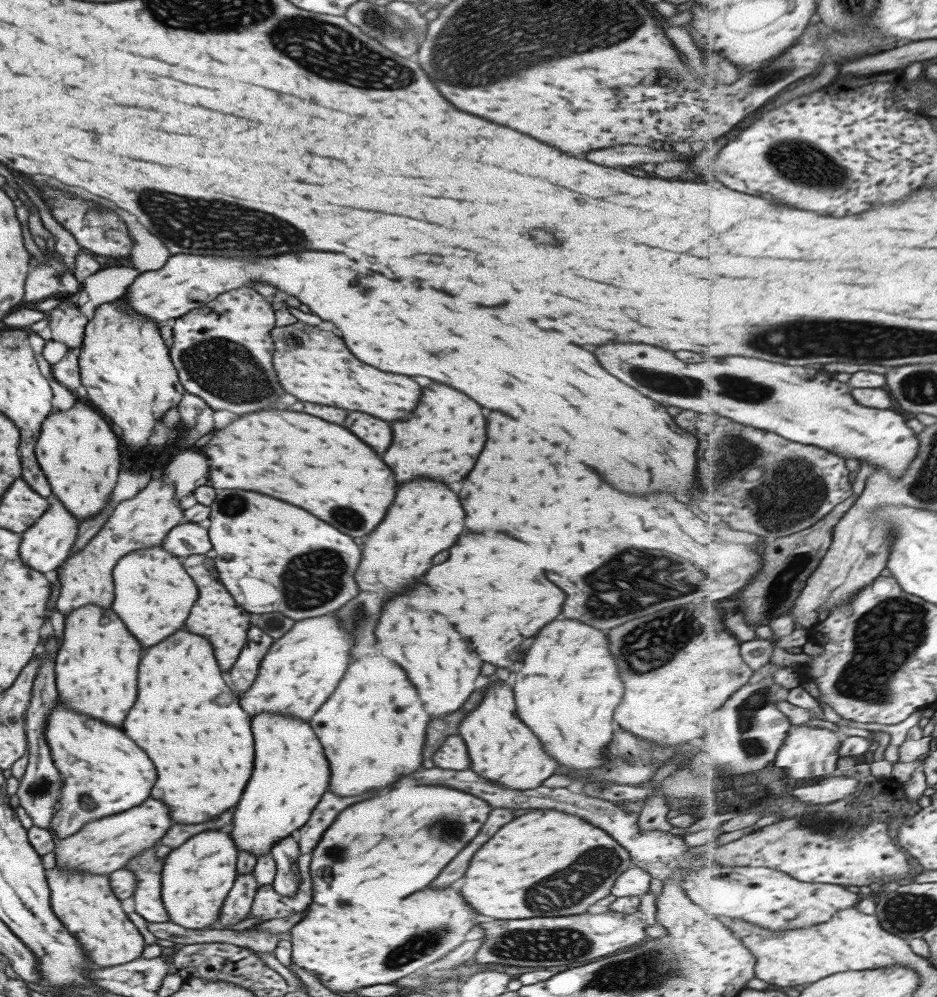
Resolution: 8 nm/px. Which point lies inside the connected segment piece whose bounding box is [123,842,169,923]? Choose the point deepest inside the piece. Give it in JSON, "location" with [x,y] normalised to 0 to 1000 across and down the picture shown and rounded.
{"location":[156,869]}

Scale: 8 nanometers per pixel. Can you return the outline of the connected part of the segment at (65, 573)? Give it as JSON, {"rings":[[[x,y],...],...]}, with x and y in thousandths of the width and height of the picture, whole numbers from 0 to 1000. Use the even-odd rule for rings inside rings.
{"rings":[[[172,478],[160,479],[142,499],[131,502],[123,508],[112,526],[86,552],[74,557],[60,570],[58,576],[63,588],[59,610],[67,618],[92,606],[117,609],[122,599],[120,572],[125,563],[141,552],[172,547],[178,534],[193,524],[194,510],[186,503],[186,495],[185,484],[176,484]]]}

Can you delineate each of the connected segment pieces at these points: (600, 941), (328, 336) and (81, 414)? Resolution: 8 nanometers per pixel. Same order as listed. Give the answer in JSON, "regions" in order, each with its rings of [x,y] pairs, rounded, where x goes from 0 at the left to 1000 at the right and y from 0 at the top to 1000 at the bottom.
{"regions":[[[[693,893],[682,899],[682,910],[676,917],[661,917],[661,915],[645,912],[609,919],[528,923],[528,925],[511,927],[518,937],[514,940],[515,946],[507,954],[505,963],[509,967],[614,971],[639,962],[641,959],[651,959],[686,946],[692,941],[688,938],[688,930],[699,926],[699,900]]],[[[316,321],[313,325],[307,325],[306,327],[292,327],[288,331],[288,338],[292,347],[290,368],[292,369],[295,380],[300,385],[300,389],[306,395],[315,397],[317,401],[398,415],[398,417],[402,417],[402,419],[407,419],[411,423],[432,421],[430,415],[432,413],[438,415],[443,409],[445,401],[447,401],[447,386],[445,384],[439,383],[432,377],[415,375],[415,373],[402,371],[402,369],[381,361],[359,333],[342,331],[337,327],[330,327]]],[[[84,395],[80,405],[69,413],[52,413],[44,425],[37,445],[37,459],[51,481],[55,495],[84,523],[99,518],[113,507],[125,479],[125,447],[128,443],[116,425],[101,413],[101,409],[97,409],[93,403],[86,403],[89,399],[89,395]]]]}

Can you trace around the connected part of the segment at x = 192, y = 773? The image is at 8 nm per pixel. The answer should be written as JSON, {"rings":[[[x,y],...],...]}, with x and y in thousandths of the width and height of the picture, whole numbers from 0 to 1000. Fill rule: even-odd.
{"rings":[[[189,632],[155,652],[146,672],[146,702],[136,714],[129,730],[163,764],[168,782],[161,790],[161,800],[178,806],[189,826],[215,826],[236,816],[255,802],[268,778],[271,744],[266,720],[255,710],[253,698],[249,698],[236,682],[223,644],[200,632]]]}

